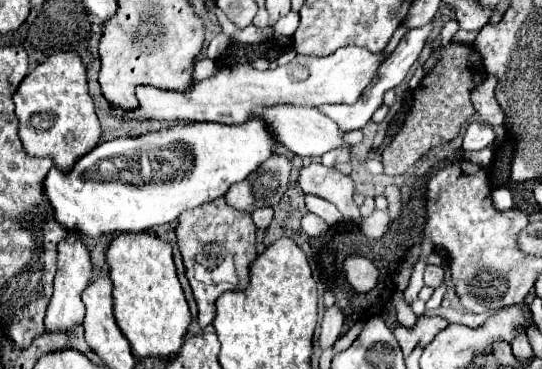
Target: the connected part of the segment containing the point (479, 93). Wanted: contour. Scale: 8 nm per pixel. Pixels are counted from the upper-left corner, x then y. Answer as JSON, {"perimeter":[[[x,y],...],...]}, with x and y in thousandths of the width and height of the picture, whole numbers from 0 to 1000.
{"perimeter":[[[899,203],[869,252],[869,274],[873,290],[880,301],[880,312],[887,317],[891,333],[899,339],[924,339],[928,333],[928,306],[910,263],[910,241],[913,241],[913,209]]]}

